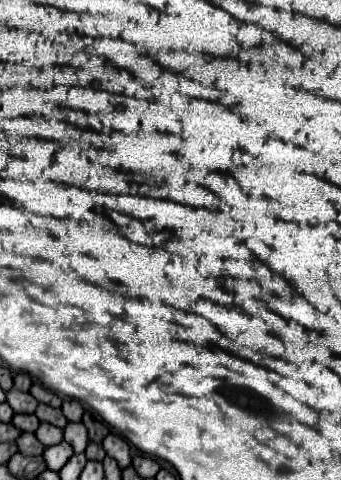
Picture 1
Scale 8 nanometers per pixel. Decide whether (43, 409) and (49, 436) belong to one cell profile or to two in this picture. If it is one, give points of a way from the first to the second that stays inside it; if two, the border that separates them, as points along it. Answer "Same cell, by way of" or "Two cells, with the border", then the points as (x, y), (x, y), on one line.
Two cells, with the border (41, 422), (49, 422), (50, 424), (53, 424), (54, 426), (63, 429)

